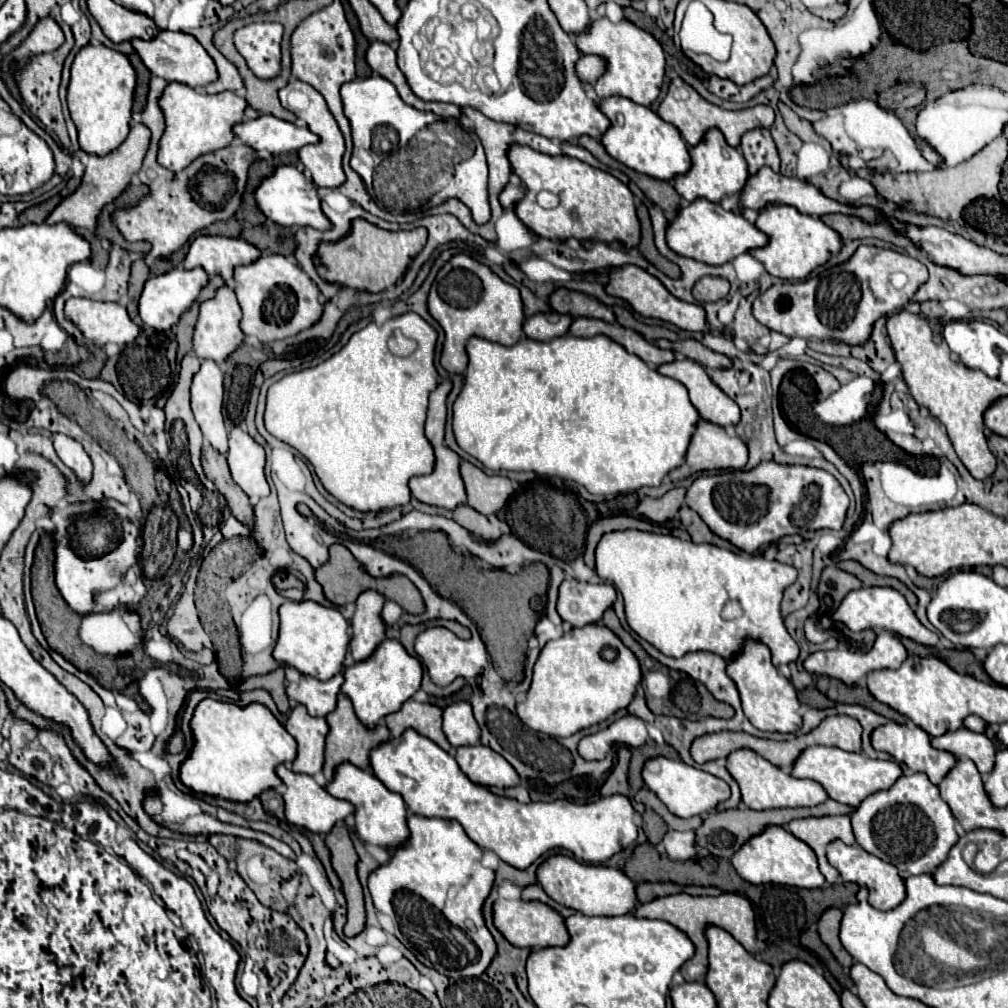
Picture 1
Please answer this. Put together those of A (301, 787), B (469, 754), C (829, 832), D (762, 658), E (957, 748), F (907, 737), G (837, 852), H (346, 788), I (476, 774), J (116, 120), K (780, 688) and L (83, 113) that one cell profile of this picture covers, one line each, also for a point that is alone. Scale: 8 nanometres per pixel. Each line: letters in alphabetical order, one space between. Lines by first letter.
A
B I
C
D K
E
F
G
H
J L

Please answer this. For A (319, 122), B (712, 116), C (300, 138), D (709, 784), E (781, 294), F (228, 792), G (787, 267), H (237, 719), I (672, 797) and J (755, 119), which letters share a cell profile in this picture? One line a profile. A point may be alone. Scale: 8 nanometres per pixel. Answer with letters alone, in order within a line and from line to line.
A
B J
C
D I
E
F H
G

